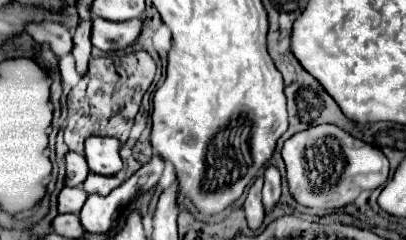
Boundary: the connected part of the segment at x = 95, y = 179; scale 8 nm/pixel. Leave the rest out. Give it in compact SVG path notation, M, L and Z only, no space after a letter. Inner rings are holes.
M89 172L87 180L83 182L83 190L87 194L99 194L99 196L107 196L113 188L117 188L121 184L121 180L117 176L101 176L101 174L93 174Z

